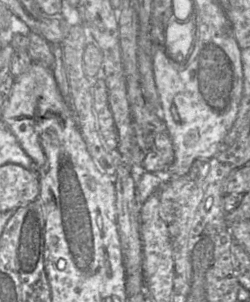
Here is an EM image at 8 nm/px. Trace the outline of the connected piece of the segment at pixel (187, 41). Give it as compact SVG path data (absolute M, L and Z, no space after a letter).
M183 18L169 24L164 34L164 48L167 55L176 62L185 61L194 46L195 28L187 27Z

